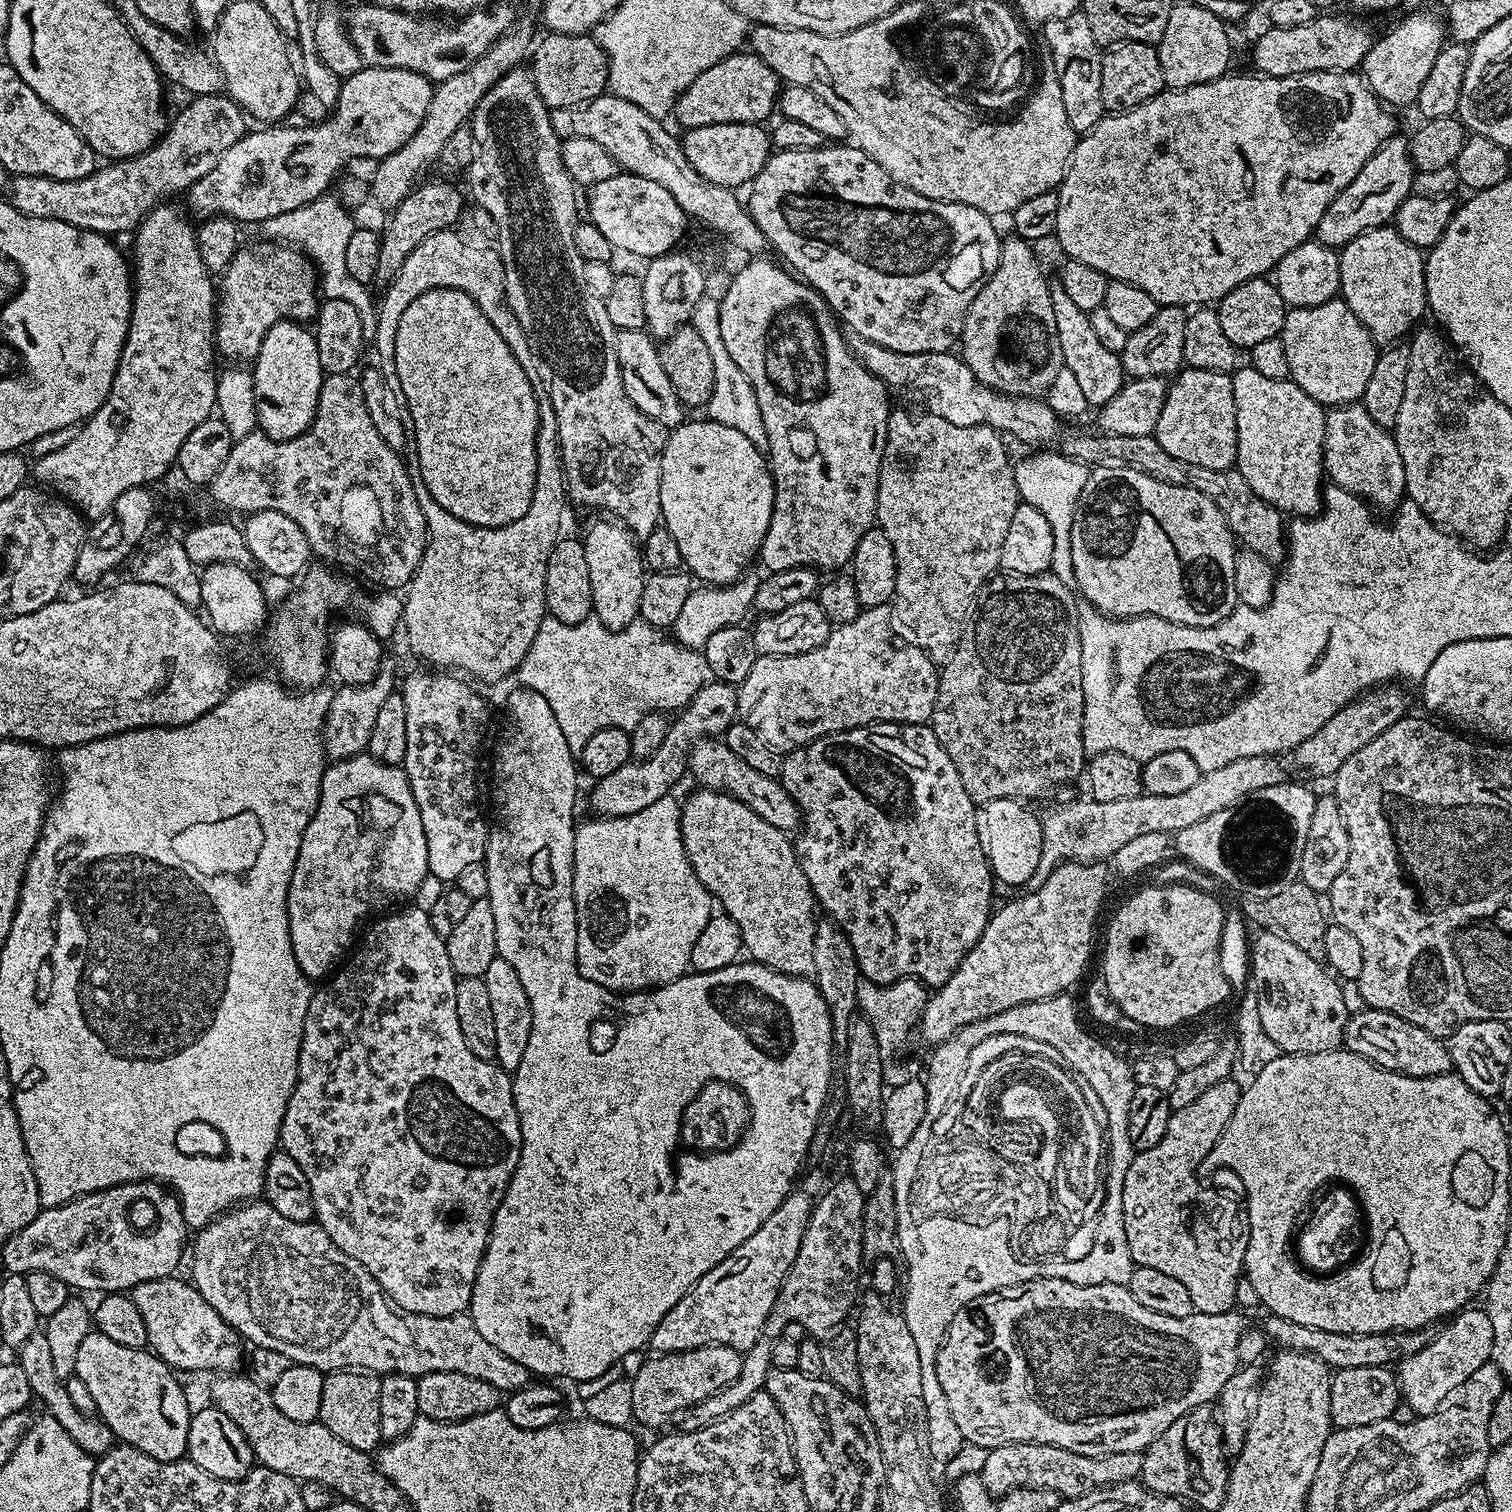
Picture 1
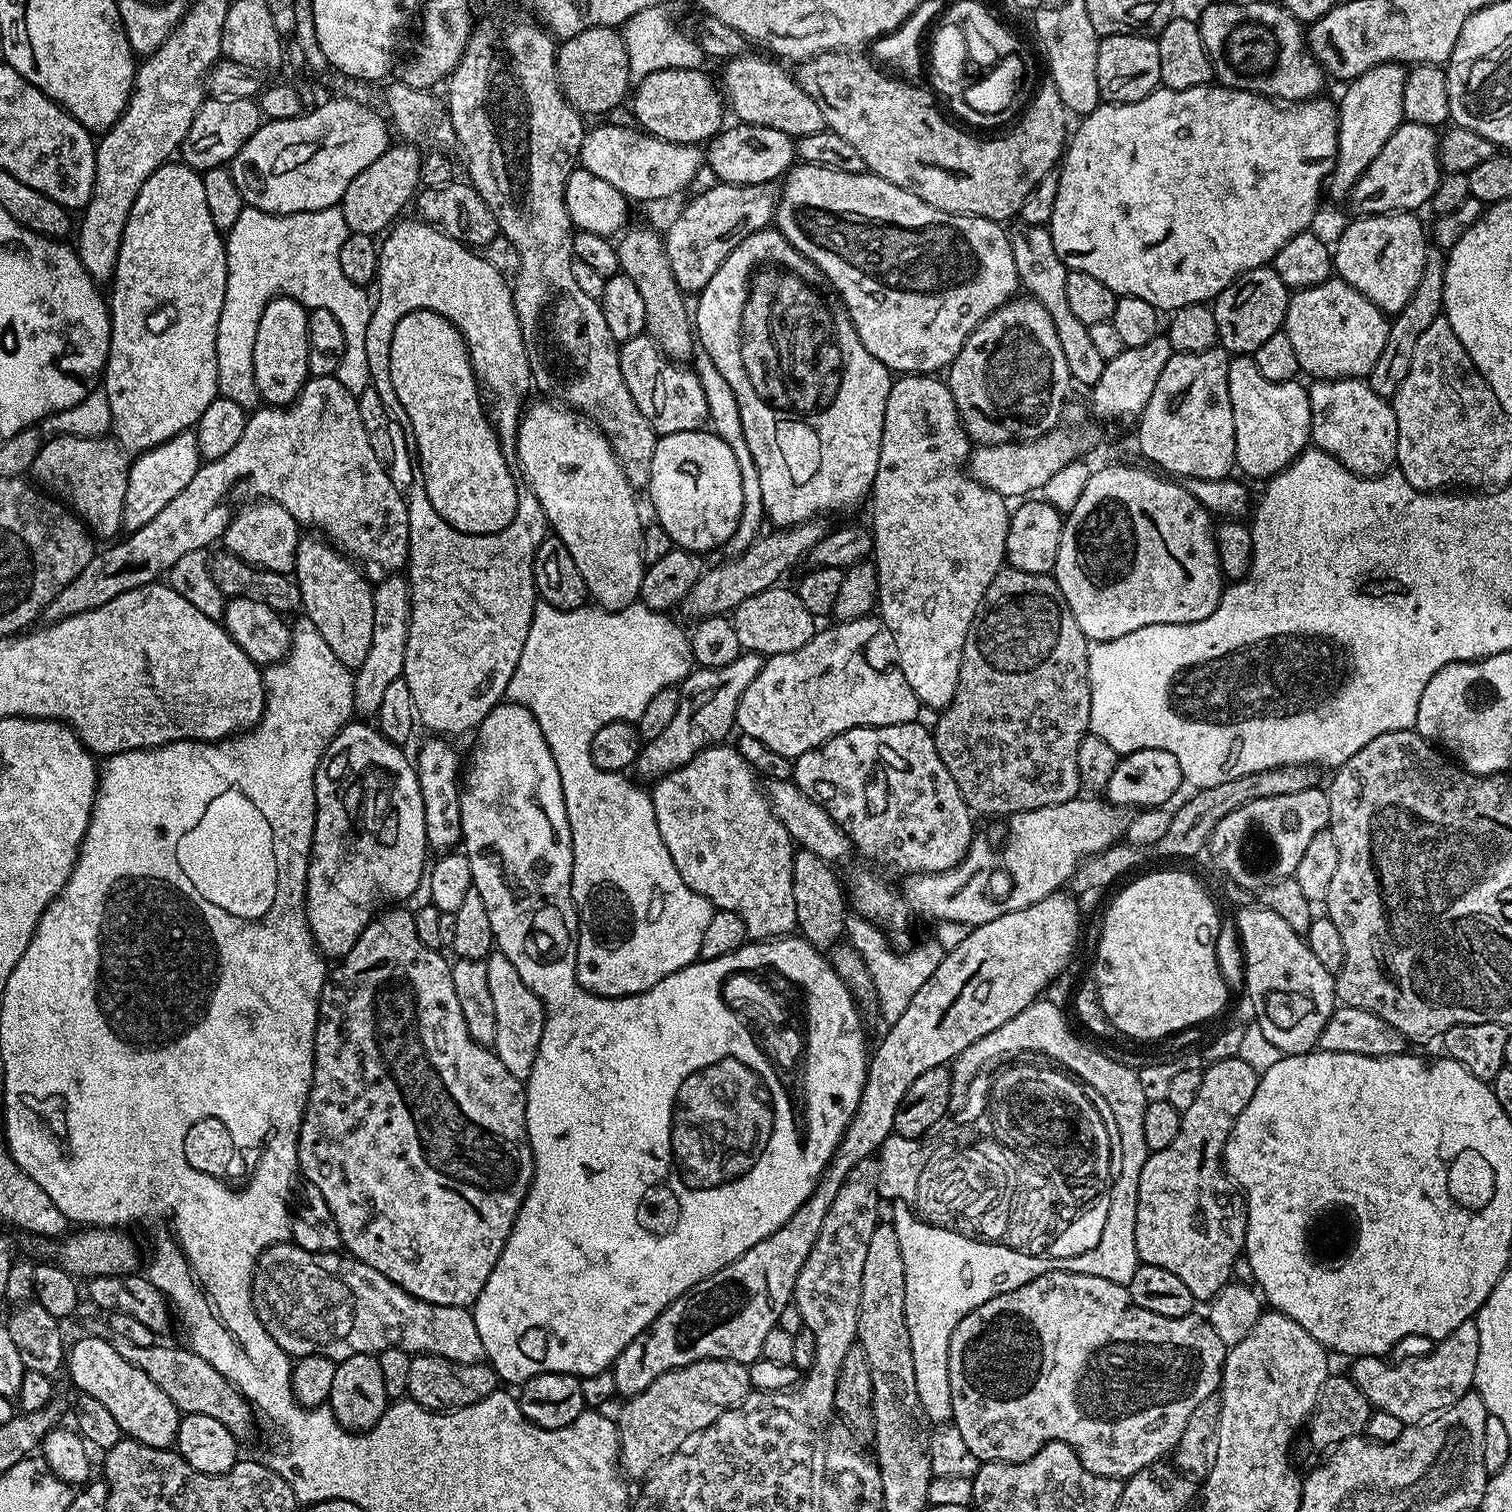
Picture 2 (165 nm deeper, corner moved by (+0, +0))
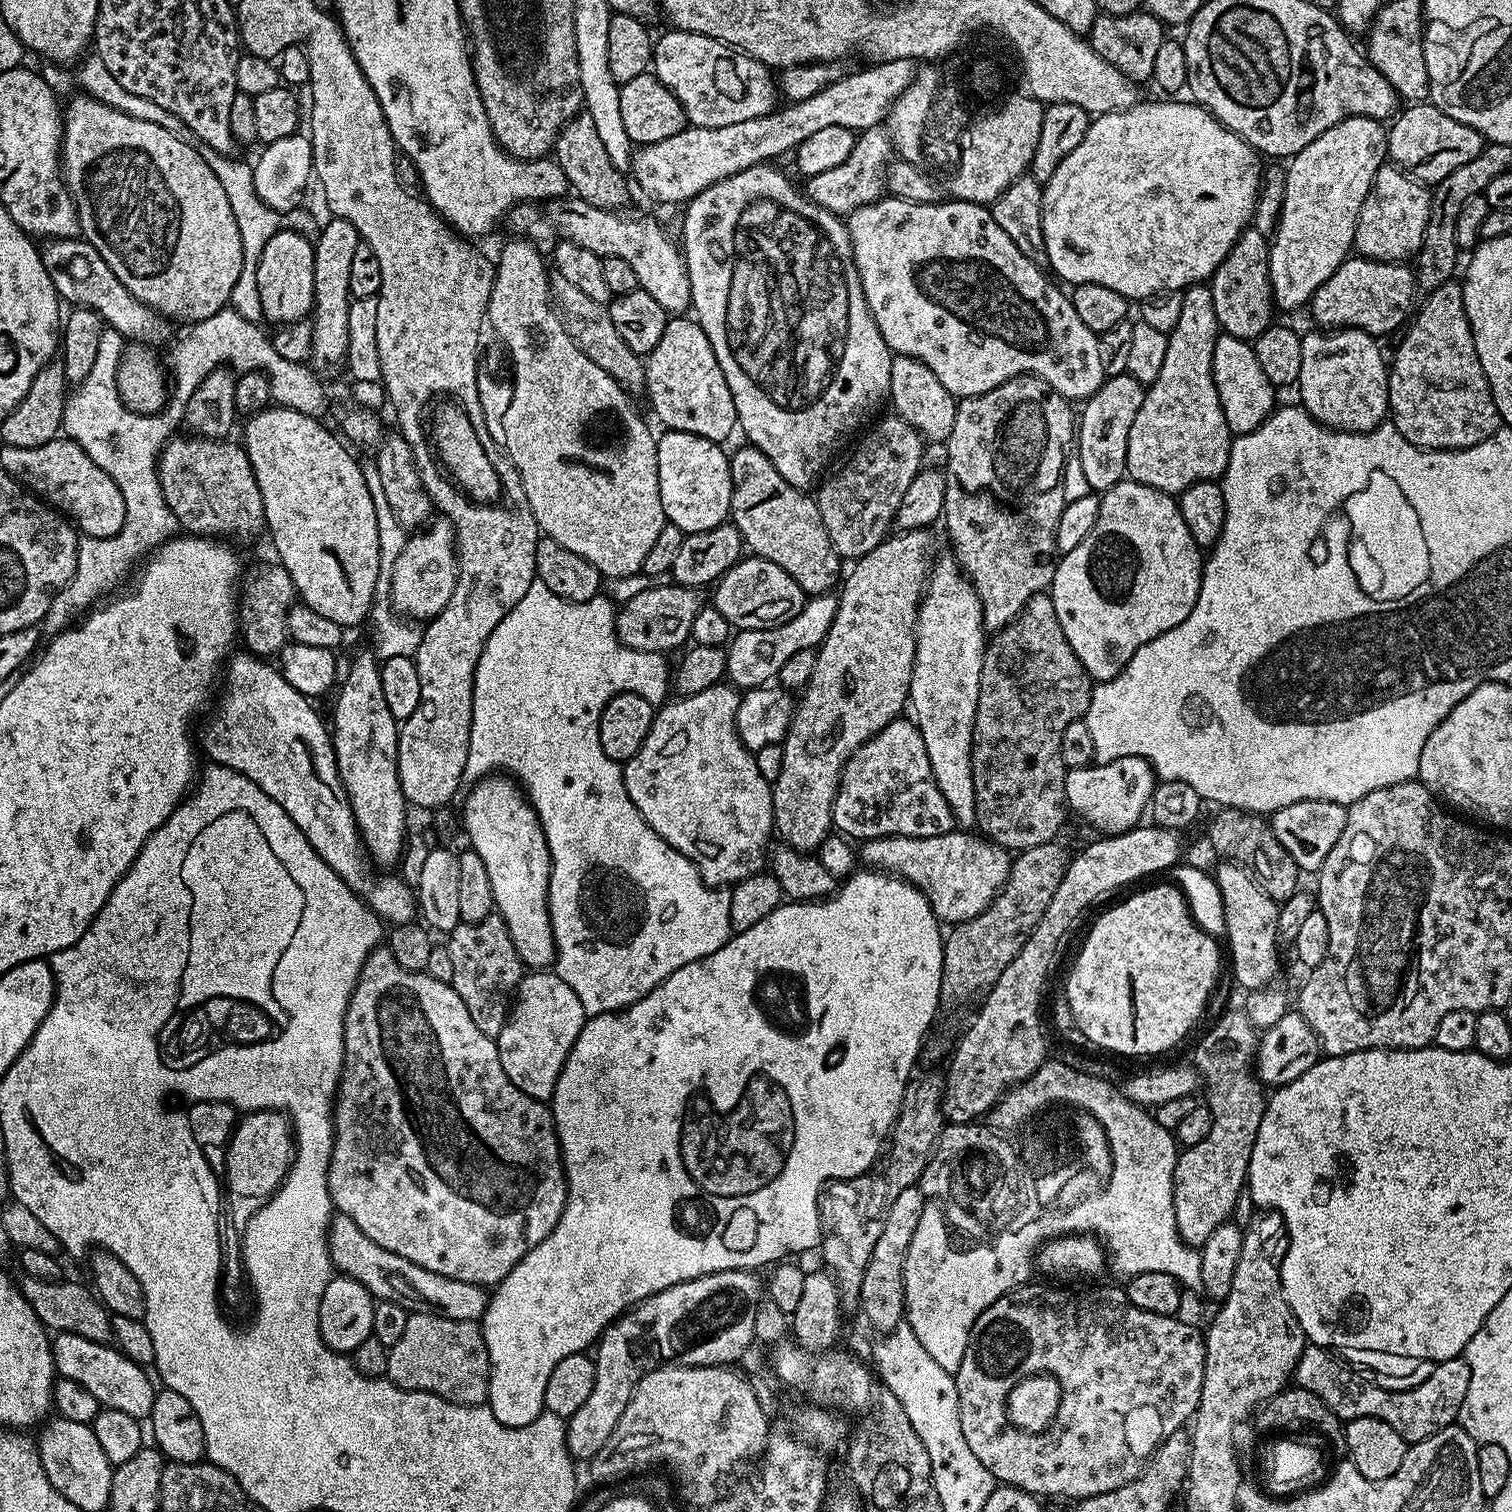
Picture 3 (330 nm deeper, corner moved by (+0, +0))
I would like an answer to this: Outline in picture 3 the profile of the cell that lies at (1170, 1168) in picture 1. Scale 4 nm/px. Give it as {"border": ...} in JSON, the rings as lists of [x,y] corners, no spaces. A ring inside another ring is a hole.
{"border":[[[1242,1010],[1228,1012],[1204,1037],[1196,1048],[1194,1067],[1202,1081],[1208,1087],[1206,1103],[1212,1115],[1210,1134],[1198,1142],[1198,1146],[1183,1149],[1177,1155],[1174,1170],[1174,1222],[1178,1226],[1178,1234],[1189,1246],[1201,1246],[1218,1226],[1229,1219],[1236,1205],[1240,1192],[1245,1191],[1248,1179],[1248,1163],[1254,1150],[1254,1142],[1258,1134],[1258,1126],[1262,1122],[1266,1092],[1254,1075],[1254,1061],[1258,1030],[1250,1022],[1250,1018]]]}

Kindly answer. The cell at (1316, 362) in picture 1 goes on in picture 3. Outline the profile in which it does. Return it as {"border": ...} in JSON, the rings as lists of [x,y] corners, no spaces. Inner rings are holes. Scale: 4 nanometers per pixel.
{"border":[[[1356,254],[1338,265],[1334,274],[1318,286],[1312,295],[1310,309],[1321,329],[1357,328],[1371,336],[1384,338],[1387,332],[1394,331],[1409,319],[1414,308],[1412,299],[1417,296],[1416,273],[1407,263],[1366,260]]]}

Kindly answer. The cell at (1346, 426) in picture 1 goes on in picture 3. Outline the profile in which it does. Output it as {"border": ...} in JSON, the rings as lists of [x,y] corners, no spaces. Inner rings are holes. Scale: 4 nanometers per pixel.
{"border":[[[1337,328],[1335,330],[1315,330],[1316,332],[1304,332],[1302,336],[1302,370],[1300,371],[1300,379],[1298,381],[1298,389],[1300,388],[1300,400],[1299,403],[1302,407],[1308,411],[1312,417],[1314,417],[1319,424],[1324,424],[1327,428],[1335,428],[1338,432],[1369,432],[1374,430],[1378,425],[1385,423],[1386,417],[1389,415],[1388,411],[1388,370],[1389,365],[1386,363],[1386,356],[1384,360],[1384,352],[1380,349],[1381,341],[1377,337],[1371,336],[1368,332],[1363,332],[1357,328]]]}

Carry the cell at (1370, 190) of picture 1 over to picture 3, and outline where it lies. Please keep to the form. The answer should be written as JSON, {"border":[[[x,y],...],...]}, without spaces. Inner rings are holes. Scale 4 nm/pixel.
{"border":[[[1412,102],[1400,117],[1397,115],[1387,129],[1388,155],[1391,163],[1401,167],[1413,180],[1425,186],[1442,182],[1452,170],[1470,162],[1483,151],[1486,141],[1478,130],[1450,118],[1431,102]]]}

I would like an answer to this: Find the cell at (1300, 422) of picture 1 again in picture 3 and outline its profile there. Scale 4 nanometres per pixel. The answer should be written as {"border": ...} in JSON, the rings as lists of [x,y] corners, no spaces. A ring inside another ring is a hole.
{"border":[[[1221,334],[1217,338],[1212,377],[1218,390],[1218,398],[1222,402],[1222,414],[1226,414],[1228,428],[1233,434],[1253,432],[1277,407],[1277,389],[1270,382],[1270,378],[1266,378],[1266,373],[1262,371],[1256,357],[1255,347],[1247,340],[1239,340],[1227,334]]]}

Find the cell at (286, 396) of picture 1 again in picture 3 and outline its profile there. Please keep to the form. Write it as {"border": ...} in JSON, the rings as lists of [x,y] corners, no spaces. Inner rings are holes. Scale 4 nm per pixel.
{"border":[[[281,230],[266,242],[262,250],[262,258],[258,262],[258,298],[262,302],[264,320],[272,326],[293,324],[299,320],[309,319],[310,313],[316,303],[314,298],[314,244],[303,232]]]}

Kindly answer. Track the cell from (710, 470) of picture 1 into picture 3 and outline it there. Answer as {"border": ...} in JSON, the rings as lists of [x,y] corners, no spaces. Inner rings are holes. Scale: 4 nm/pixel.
{"border":[[[665,431],[656,442],[658,458],[658,490],[662,498],[662,510],[667,523],[678,526],[684,533],[710,530],[725,523],[732,510],[732,466],[729,453],[723,452],[721,445],[708,441],[698,434]]]}

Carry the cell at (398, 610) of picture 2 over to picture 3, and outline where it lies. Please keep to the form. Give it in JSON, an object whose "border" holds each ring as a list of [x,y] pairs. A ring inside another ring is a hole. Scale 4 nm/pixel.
{"border":[[[436,518],[431,521],[428,530],[428,533],[420,530],[409,535],[393,572],[392,607],[401,617],[418,622],[435,620],[448,605],[454,594],[458,571],[458,541],[452,523],[447,518]]]}

